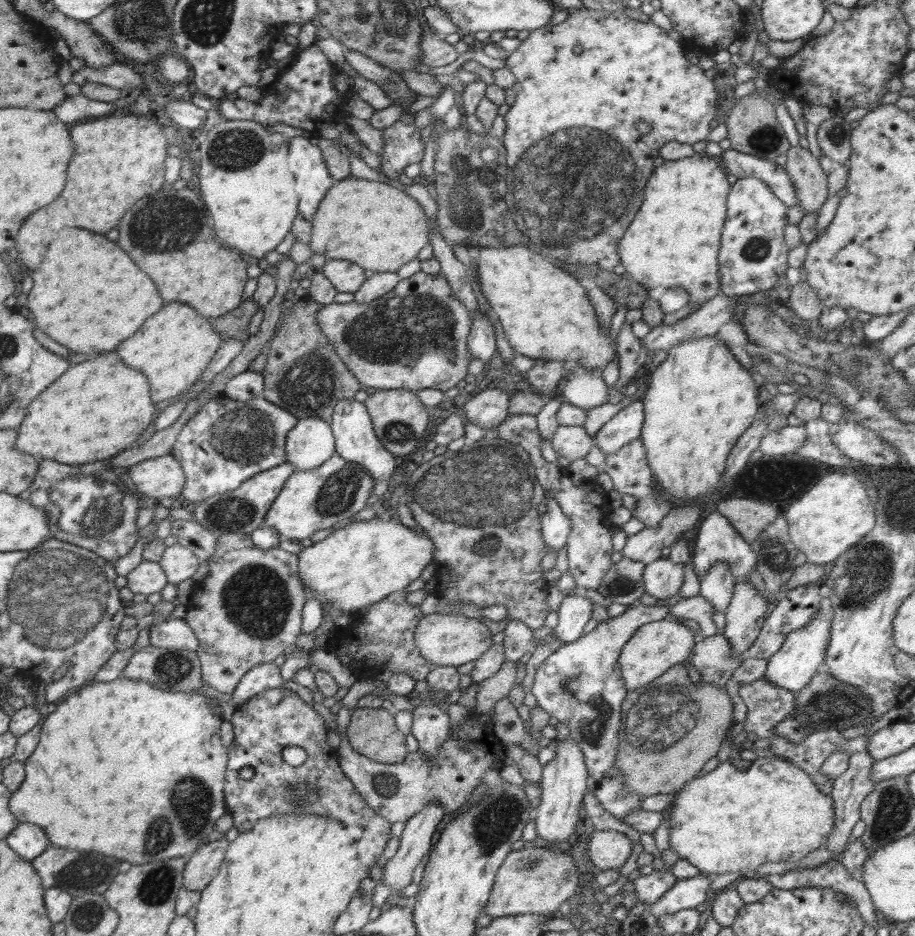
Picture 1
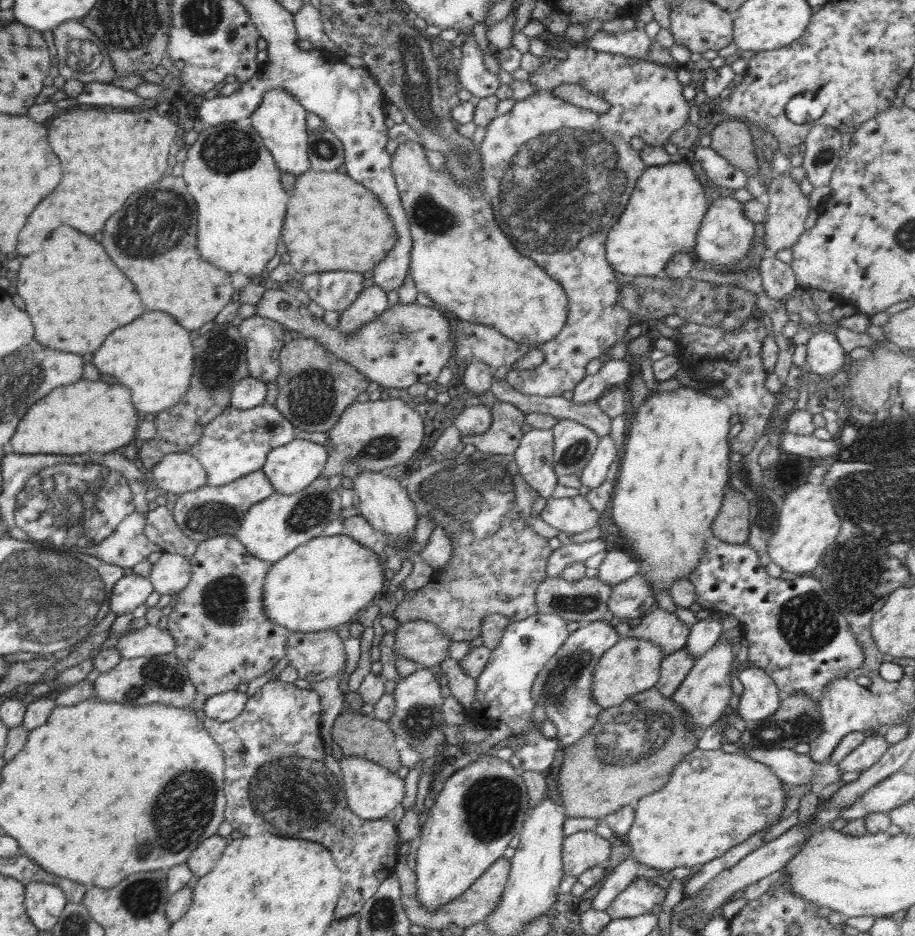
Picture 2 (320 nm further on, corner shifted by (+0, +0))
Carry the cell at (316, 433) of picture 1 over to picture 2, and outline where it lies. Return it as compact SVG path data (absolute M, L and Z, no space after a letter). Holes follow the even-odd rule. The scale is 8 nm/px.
M296 437L292 442L272 449L267 454L266 462L261 470L272 483L275 492L296 494L296 492L310 486L318 477L321 477L327 460L327 447Z

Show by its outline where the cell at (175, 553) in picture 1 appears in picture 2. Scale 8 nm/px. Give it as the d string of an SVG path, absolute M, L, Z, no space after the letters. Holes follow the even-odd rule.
M164 553L152 565L148 580L153 584L153 589L160 595L179 593L191 579L191 564L189 557L179 554Z

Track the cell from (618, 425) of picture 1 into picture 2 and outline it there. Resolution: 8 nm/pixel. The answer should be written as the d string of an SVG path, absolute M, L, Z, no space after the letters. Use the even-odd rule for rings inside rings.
M610 435L603 436L588 464L583 468L582 476L579 478L582 485L590 489L599 487L606 480L610 464L618 456L617 452L618 449Z

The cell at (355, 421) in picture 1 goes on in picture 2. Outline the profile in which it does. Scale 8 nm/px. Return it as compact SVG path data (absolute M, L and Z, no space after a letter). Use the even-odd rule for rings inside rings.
M363 468L359 470L358 475L356 475L356 479L354 479L353 482L354 488L358 490L355 500L360 511L359 514L368 521L368 524L372 528L375 528L376 530L379 530L385 534L387 544L389 546L393 546L398 550L411 549L412 542L410 542L410 546L406 548L402 548L401 544L399 543L401 538L405 538L405 536L413 536L417 522L416 505L415 502L409 498L407 490L400 486L398 480L388 477L383 472L371 472L370 470L363 470Z

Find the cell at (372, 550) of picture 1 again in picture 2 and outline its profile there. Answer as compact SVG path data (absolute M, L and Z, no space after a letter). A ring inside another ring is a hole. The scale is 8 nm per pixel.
M345 534L320 536L311 538L281 558L272 563L272 568L266 573L263 586L263 610L272 622L283 626L292 632L320 632L334 629L340 624L350 623L366 608L376 596L381 596L386 585L386 565L379 556L364 548L359 542Z

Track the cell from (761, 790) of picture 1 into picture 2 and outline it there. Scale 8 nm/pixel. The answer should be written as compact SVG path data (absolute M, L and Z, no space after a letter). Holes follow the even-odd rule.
M696 749L692 754L684 756L672 772L669 774L669 779L664 783L664 786L660 790L655 790L646 796L640 797L640 800L636 802L636 816L634 816L634 824L630 828L628 835L628 845L631 848L631 855L637 862L641 864L646 864L650 868L662 869L664 871L670 871L673 868L678 868L678 866L685 866L686 868L698 868L702 866L705 862L712 860L713 858L722 856L731 846L736 846L744 842L751 834L756 834L756 832L767 832L772 828L772 826L780 823L782 820L782 814L784 814L784 808L786 808L787 792L783 789L784 782L780 780L769 768L768 766L756 762L749 757L746 757L741 752L736 754L726 754L722 749L719 750L699 750ZM708 760L710 764L706 768L702 768L702 762ZM700 762L698 768L694 768L692 764Z

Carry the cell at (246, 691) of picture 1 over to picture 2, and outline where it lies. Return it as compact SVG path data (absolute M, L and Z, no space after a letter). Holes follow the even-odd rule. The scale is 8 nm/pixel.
M237 690L214 694L206 700L203 710L206 717L210 719L229 722L236 719L243 712L248 698L248 694Z

